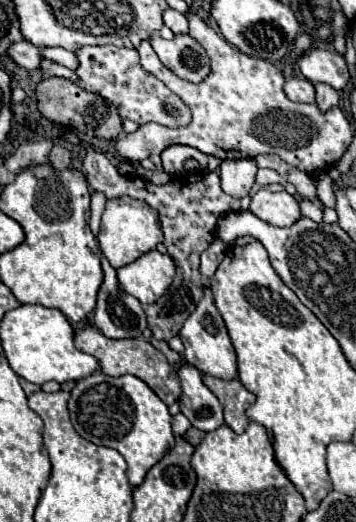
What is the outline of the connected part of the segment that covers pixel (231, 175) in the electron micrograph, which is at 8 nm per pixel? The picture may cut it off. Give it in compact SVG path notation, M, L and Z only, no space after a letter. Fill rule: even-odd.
M224 159L220 165L220 179L224 193L232 197L244 197L254 185L256 177L254 159Z

